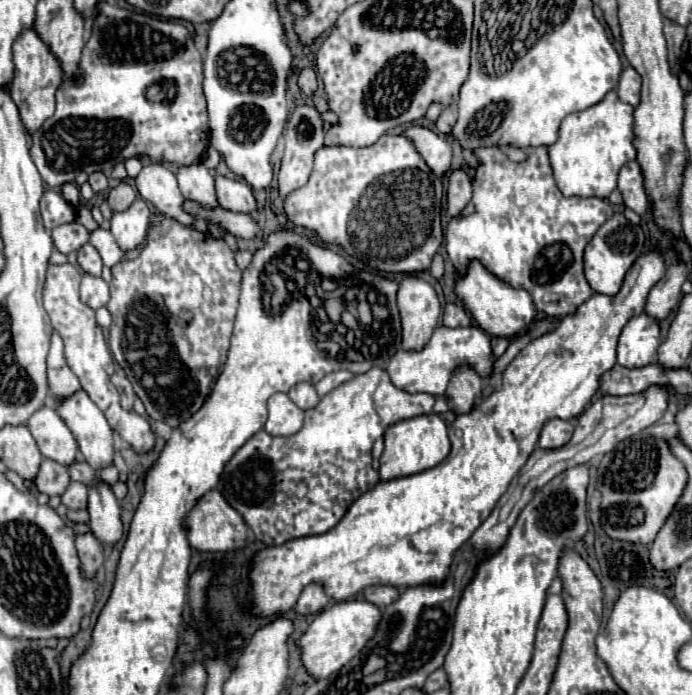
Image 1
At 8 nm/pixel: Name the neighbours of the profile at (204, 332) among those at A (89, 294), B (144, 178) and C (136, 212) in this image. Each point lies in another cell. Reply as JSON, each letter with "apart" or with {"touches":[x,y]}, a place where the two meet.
{"A":{"touches":[109,293]},"B":{"touches":[173,218]},"C":{"touches":[150,223]}}

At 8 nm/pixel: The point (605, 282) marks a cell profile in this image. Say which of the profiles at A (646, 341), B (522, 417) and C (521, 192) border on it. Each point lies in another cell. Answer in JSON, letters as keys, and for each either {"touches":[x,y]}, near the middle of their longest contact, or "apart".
{"A":"apart","B":{"touches":[624,278]},"C":{"touches":[584,250]}}

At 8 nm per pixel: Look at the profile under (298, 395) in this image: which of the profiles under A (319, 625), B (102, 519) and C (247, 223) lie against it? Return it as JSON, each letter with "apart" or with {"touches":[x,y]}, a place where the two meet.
{"A":"apart","B":"apart","C":"apart"}

